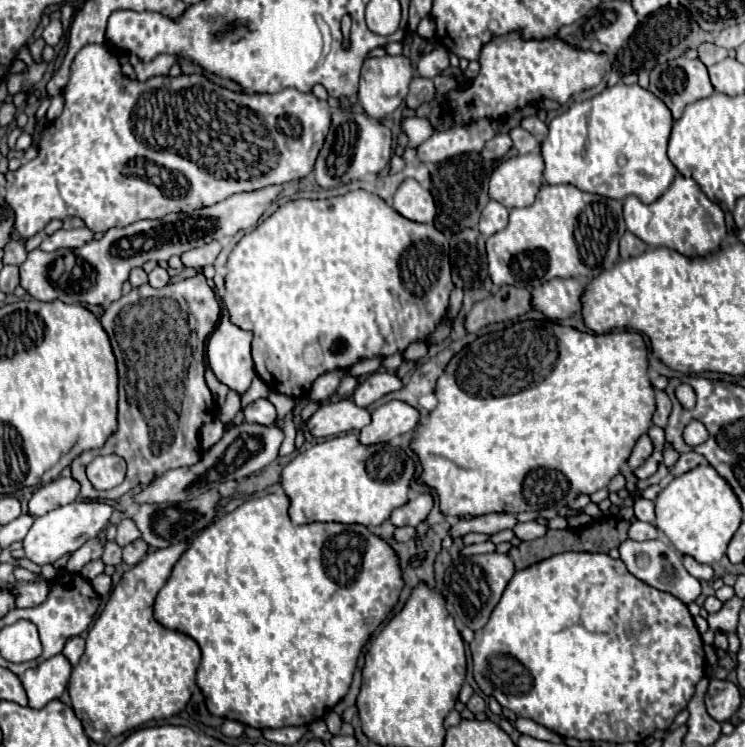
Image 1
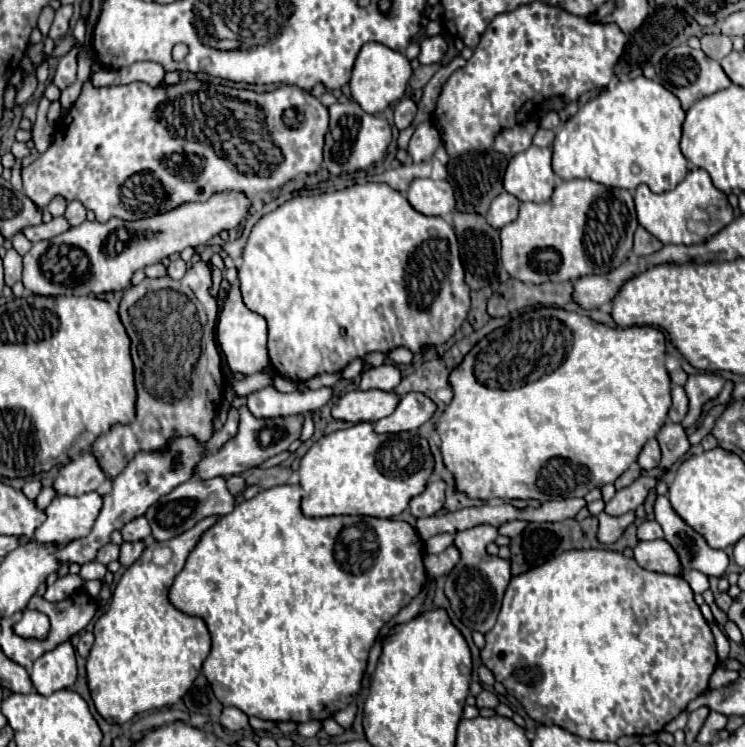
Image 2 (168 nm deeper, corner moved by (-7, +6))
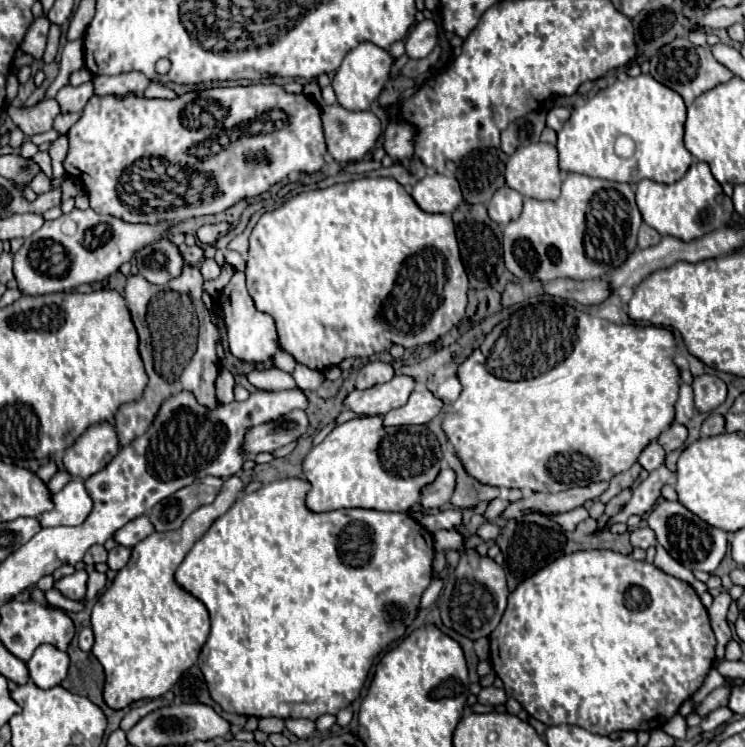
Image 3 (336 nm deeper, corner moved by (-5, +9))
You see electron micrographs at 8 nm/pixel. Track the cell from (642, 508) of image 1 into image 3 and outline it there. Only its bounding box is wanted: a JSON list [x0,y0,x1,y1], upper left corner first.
[647,501,729,573]

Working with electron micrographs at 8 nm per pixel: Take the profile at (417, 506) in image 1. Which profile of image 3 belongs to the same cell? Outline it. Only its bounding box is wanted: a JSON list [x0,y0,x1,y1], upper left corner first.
[419,467,455,509]

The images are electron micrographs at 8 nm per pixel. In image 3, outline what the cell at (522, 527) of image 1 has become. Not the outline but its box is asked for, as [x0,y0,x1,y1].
[477,523,499,541]

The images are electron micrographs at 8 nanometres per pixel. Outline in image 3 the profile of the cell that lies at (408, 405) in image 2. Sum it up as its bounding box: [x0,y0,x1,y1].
[383,385,443,425]

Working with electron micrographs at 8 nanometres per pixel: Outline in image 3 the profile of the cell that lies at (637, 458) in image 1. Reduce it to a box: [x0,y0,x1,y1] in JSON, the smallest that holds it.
[639,441,665,471]

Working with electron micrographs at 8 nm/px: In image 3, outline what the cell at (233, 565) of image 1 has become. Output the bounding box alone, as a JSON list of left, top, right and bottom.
[175,477,433,719]

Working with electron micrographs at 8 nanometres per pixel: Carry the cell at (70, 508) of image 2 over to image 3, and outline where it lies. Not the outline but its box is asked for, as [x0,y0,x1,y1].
[41,479,91,527]

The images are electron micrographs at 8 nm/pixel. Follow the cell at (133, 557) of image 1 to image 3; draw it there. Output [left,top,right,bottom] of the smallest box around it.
[107,545,131,571]

